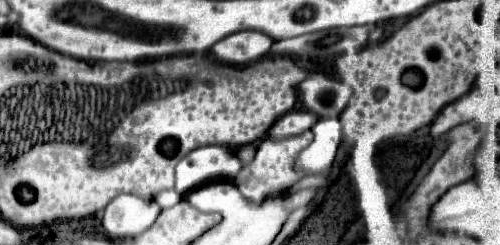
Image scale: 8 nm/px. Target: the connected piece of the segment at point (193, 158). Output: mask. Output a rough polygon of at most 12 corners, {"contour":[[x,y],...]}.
{"contour":[[203,146],[175,168],[175,190],[233,180],[241,162],[231,148]]}

